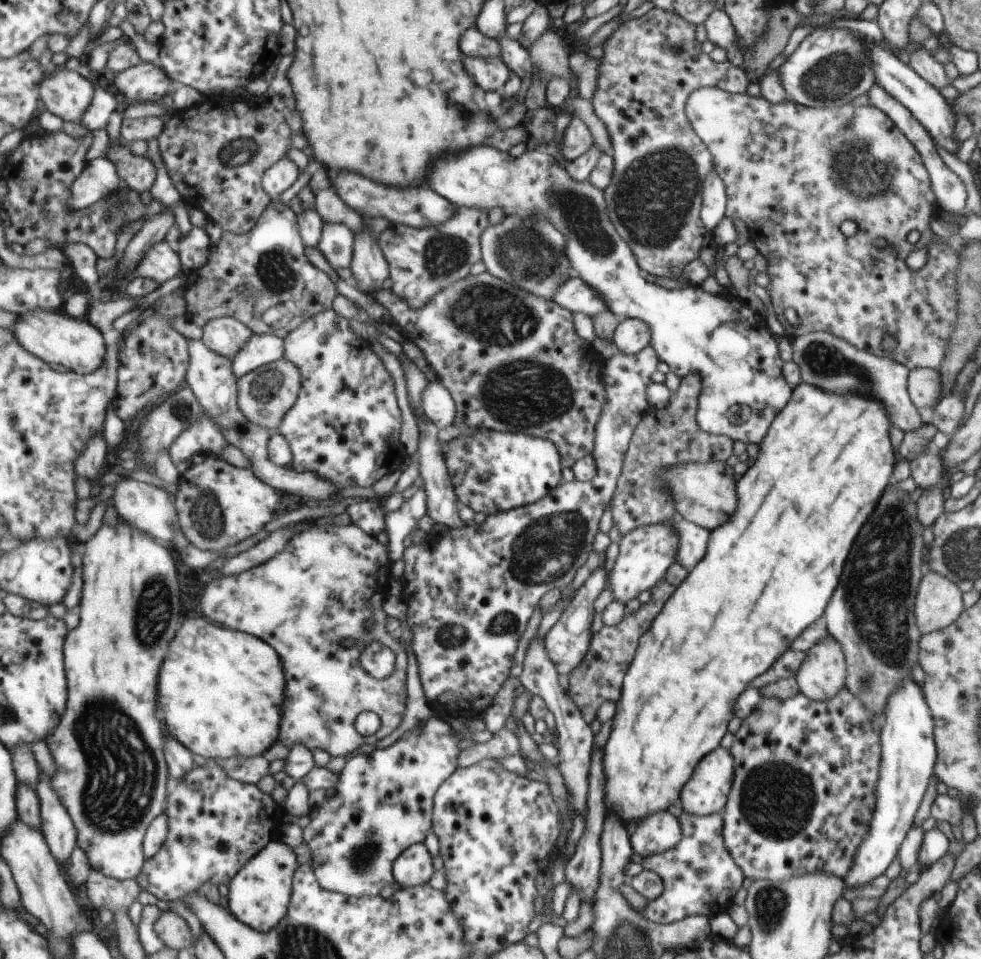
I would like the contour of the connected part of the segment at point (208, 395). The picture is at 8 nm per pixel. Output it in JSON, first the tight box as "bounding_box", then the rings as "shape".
{"bounding_box":[186,340,342,503],"shape":[[[189,340],[190,367],[186,378],[187,383],[198,395],[205,412],[219,425],[228,442],[241,450],[248,458],[254,473],[281,493],[291,493],[301,498],[316,498],[321,503],[327,503],[328,498],[337,494],[342,487],[337,487],[311,471],[300,473],[293,466],[279,466],[274,460],[271,460],[268,451],[271,438],[269,432],[265,427],[251,422],[239,408],[239,379],[233,372],[231,360],[211,350],[203,340]]]}

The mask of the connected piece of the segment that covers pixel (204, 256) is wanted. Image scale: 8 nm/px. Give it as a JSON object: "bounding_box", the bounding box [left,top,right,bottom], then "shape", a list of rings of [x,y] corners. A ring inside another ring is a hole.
{"bounding_box":[178,227,213,271],"shape":[[[193,227],[193,230],[179,240],[178,253],[186,271],[201,270],[210,259],[213,242],[204,229]]]}

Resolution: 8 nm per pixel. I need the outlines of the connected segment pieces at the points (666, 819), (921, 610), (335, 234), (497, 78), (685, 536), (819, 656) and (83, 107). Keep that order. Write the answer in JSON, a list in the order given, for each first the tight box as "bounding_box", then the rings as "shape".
[{"bounding_box":[628,811,680,857],"shape":[[[663,811],[635,822],[635,826],[630,828],[628,839],[632,852],[648,857],[673,848],[680,836],[677,818]]]},{"bounding_box":[915,571,961,634],"shape":[[[929,571],[923,576],[923,586],[919,586],[919,598],[915,598],[915,622],[921,634],[929,634],[946,629],[961,614],[961,592],[950,579]]]},{"bounding_box":[319,223,355,270],"shape":[[[327,223],[319,250],[333,270],[350,268],[354,260],[355,232],[347,225]]]},{"bounding_box":[463,56,509,92],"shape":[[[463,56],[463,66],[468,74],[486,85],[484,92],[499,92],[509,73],[500,57],[482,59]]]},{"bounding_box":[671,517,710,572],"shape":[[[676,517],[671,524],[679,538],[677,561],[687,572],[694,568],[706,554],[710,531],[691,521]]]},{"bounding_box":[793,634,846,701],"shape":[[[828,634],[804,653],[806,656],[793,676],[799,693],[822,701],[834,697],[846,686],[845,654]]]},{"bounding_box":[42,66,95,123],"shape":[[[64,66],[55,69],[42,84],[44,104],[65,122],[79,123],[93,102],[95,84],[90,78]]]}]

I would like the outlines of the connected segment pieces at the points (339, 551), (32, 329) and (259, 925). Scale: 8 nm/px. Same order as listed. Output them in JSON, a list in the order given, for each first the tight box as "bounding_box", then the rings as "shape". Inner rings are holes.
[{"bounding_box":[200,522,408,756],"shape":[[[351,522],[346,526],[333,525],[315,525],[311,528],[297,533],[292,541],[287,545],[287,548],[283,552],[276,554],[271,560],[268,560],[261,566],[256,566],[251,570],[246,570],[236,576],[225,575],[219,576],[206,586],[205,592],[202,593],[200,604],[203,615],[207,616],[209,620],[214,623],[219,623],[224,627],[231,627],[233,630],[243,631],[257,638],[262,638],[265,642],[271,643],[271,646],[278,650],[278,653],[282,656],[284,662],[284,669],[286,670],[286,677],[288,678],[287,685],[287,698],[286,706],[284,707],[284,720],[282,722],[282,730],[280,732],[279,743],[285,744],[287,748],[290,748],[296,742],[300,742],[308,746],[312,751],[315,748],[321,748],[332,756],[351,756],[355,750],[359,750],[361,746],[365,744],[377,744],[381,738],[389,736],[397,726],[402,722],[402,718],[406,712],[407,690],[406,690],[406,666],[408,660],[406,658],[406,650],[397,641],[396,635],[389,634],[384,627],[387,616],[384,614],[381,608],[381,602],[383,602],[383,588],[379,586],[379,580],[389,580],[389,554],[386,546],[379,544],[378,537],[371,536],[363,527],[357,526],[357,524]],[[347,638],[353,638],[356,640],[356,645],[352,648],[345,648],[342,641]],[[372,642],[380,642],[385,645],[389,650],[394,652],[394,667],[389,676],[378,679],[373,675],[370,675],[365,668],[363,668],[360,661],[362,651],[365,650]],[[370,710],[378,715],[380,725],[378,731],[373,735],[361,736],[355,728],[355,720],[361,712],[367,712]]]},{"bounding_box":[13,309,107,375],"shape":[[[35,309],[19,316],[13,332],[18,341],[43,361],[62,364],[69,371],[86,375],[101,369],[106,362],[107,345],[105,335],[99,332],[87,319],[79,320],[63,310],[46,311]]]},{"bounding_box":[229,836,299,932],"shape":[[[276,836],[230,882],[229,910],[241,922],[259,932],[269,932],[274,929],[286,917],[290,908],[290,902],[294,896],[294,878],[299,867],[299,860],[293,847]]]}]

